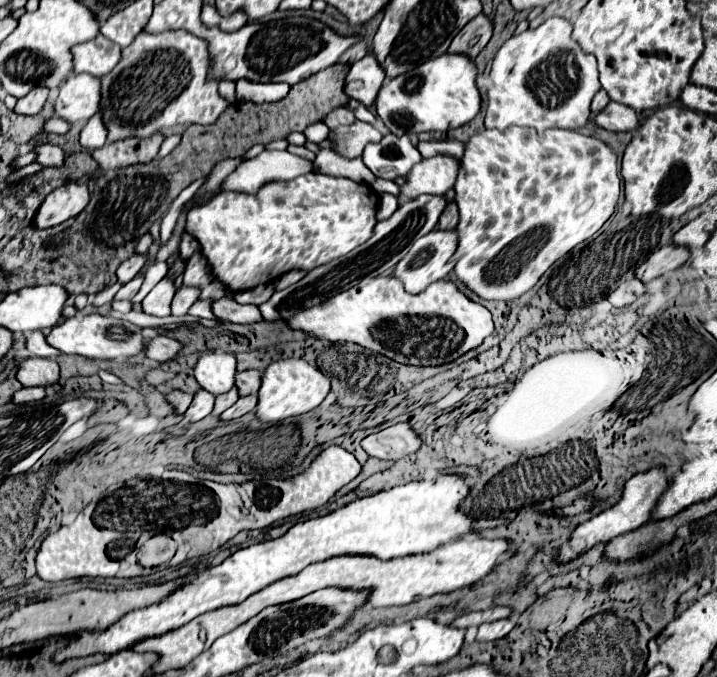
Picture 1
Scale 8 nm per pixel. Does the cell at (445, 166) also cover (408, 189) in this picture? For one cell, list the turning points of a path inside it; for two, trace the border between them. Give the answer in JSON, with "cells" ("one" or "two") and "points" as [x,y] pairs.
{"cells":"one","points":[[429,177]]}

